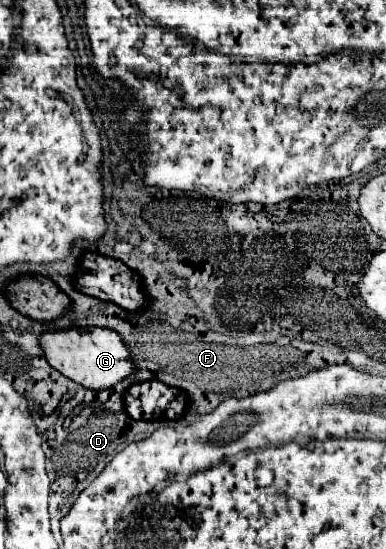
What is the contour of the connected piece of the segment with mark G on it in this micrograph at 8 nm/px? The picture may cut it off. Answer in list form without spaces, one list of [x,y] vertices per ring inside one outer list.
[[[73,327],[59,331],[43,331],[39,345],[53,369],[87,389],[109,389],[135,371],[129,351],[115,331],[103,327]]]

